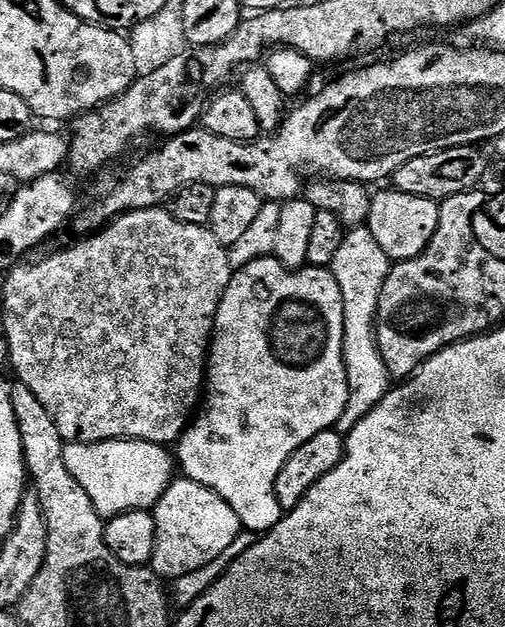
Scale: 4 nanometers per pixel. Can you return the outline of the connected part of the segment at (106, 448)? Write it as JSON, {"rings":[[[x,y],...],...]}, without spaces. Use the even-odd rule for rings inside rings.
{"rings":[[[114,439],[104,443],[68,443],[65,449],[65,469],[77,477],[77,485],[89,493],[93,509],[104,520],[126,511],[146,511],[154,508],[173,482],[177,463],[166,446],[136,439]]]}

